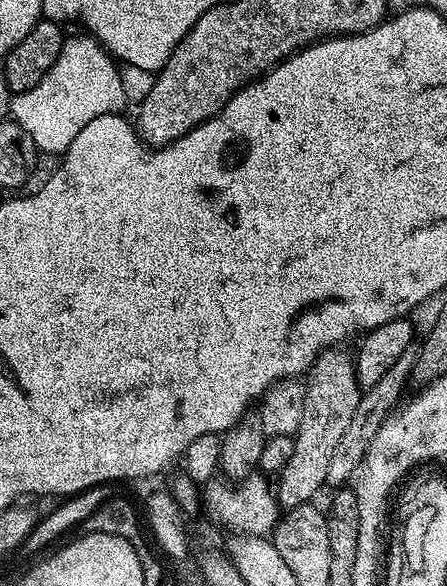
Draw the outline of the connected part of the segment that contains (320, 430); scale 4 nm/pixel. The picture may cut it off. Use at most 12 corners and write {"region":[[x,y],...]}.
{"region":[[320,352],[306,373],[293,458],[277,476],[290,510],[324,490],[356,413],[352,353]]}

